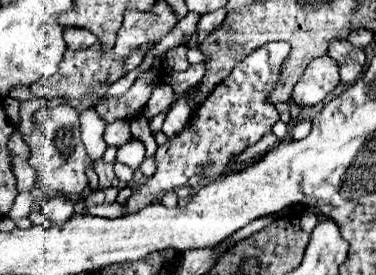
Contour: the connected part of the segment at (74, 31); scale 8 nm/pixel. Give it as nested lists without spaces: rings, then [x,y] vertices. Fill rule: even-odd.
[[[65,28],[65,44],[69,50],[83,50],[97,44],[97,38],[85,28]]]

